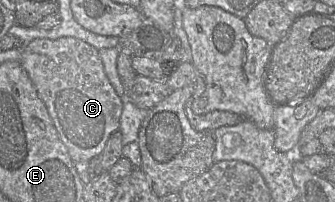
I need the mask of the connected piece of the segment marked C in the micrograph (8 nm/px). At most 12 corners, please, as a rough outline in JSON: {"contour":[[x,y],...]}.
{"contour":[[40,38],[20,63],[73,162],[100,156],[123,103],[99,50]]}

